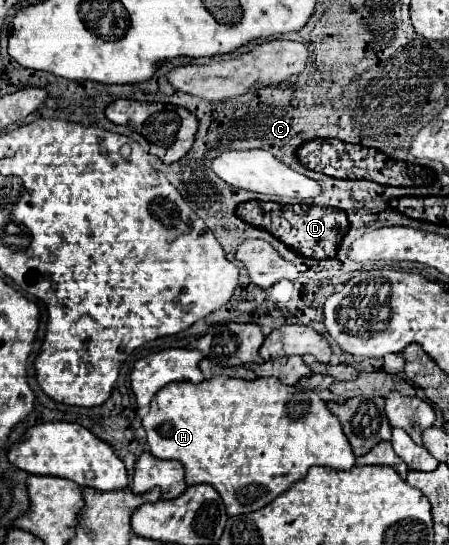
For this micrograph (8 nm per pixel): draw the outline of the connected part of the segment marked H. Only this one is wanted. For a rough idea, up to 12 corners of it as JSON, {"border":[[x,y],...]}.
{"border":[[215,376],[159,390],[149,450],[249,514],[311,466],[349,470],[303,386]]}

